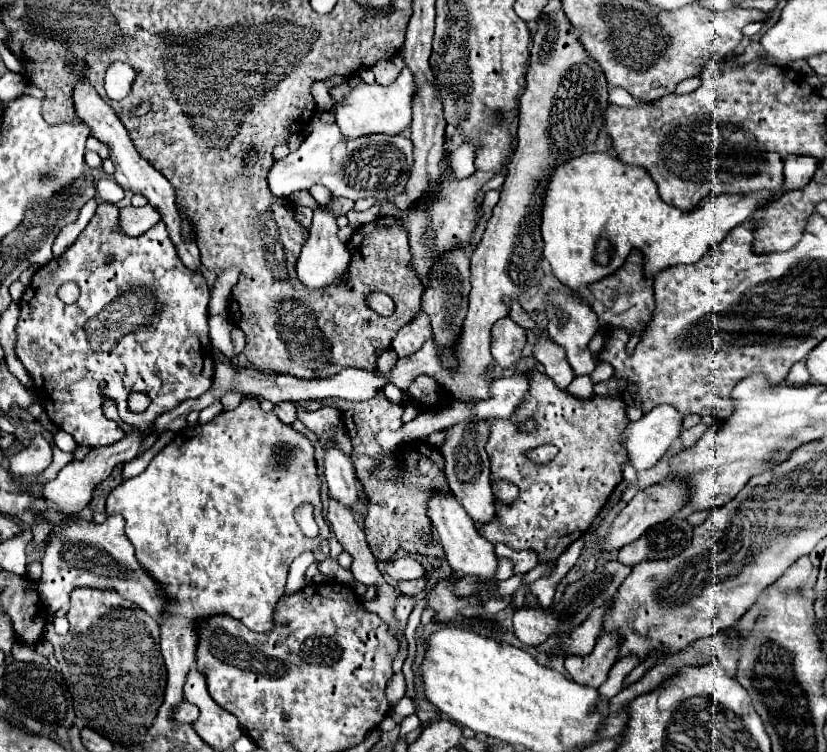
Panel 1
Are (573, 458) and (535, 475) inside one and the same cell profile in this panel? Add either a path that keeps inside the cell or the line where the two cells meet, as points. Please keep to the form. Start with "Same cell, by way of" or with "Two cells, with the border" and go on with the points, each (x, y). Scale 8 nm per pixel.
Same cell, by way of (567, 470), (541, 478)

